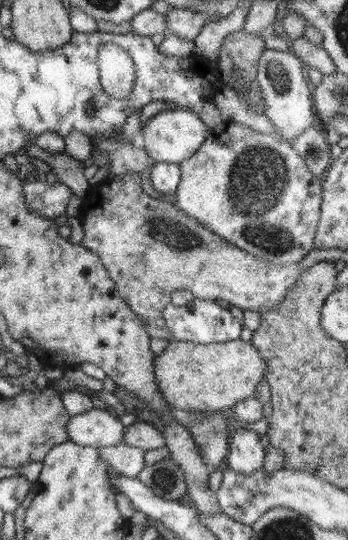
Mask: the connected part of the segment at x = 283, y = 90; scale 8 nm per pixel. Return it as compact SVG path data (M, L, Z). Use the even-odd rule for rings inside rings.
M268 50L263 52L258 61L256 82L262 95L261 113L265 114L277 129L281 141L291 143L303 130L315 127L313 114L313 86L309 83L306 67L290 51Z

